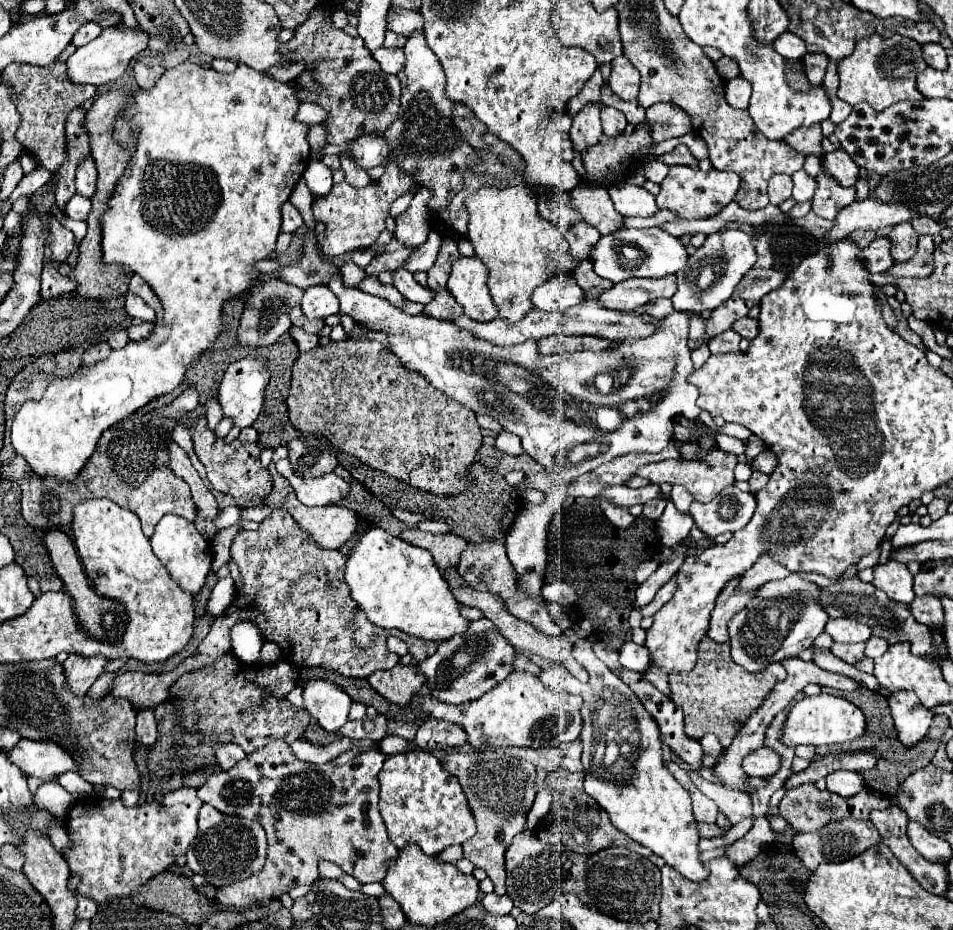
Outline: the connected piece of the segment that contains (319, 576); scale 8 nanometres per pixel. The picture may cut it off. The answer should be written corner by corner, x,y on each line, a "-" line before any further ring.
273,510
261,522
257,532
241,530
233,540
231,558
239,566
241,588
237,590
235,602
221,616
213,618
209,634
197,646
195,654
165,674
125,672
115,678
109,694
115,698
123,696
141,708
155,708
163,704
169,698
169,686
175,678
187,670
199,670
231,650
229,628
241,620
257,624
263,638
275,642
283,652
283,660
293,666
323,666
353,678
367,678
375,670
389,670
399,662
399,656
389,652
385,646
385,640
391,634
409,646
409,654
415,662
423,662
437,650
437,642
373,626
351,598
349,586
343,578
347,562
345,556
339,550
319,548
313,538
297,526
287,510

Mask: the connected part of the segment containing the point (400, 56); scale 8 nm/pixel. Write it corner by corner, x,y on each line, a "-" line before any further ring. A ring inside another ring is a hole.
377,48
373,50
373,58
381,64
383,72
387,74
399,74
405,66
403,48

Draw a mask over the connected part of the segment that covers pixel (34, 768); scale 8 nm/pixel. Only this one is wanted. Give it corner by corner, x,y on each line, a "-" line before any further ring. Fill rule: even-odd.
23,738
13,750
9,750
9,760
19,770
23,770
23,774
41,780
49,780
67,770
75,770
75,760
53,742
35,742

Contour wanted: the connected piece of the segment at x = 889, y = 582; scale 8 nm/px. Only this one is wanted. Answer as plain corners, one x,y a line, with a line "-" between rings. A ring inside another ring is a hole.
889,560
887,564
873,568
873,586
883,590
895,602
909,604
915,598
913,574
907,570
905,564
895,560

